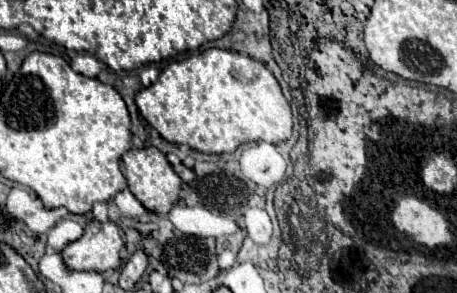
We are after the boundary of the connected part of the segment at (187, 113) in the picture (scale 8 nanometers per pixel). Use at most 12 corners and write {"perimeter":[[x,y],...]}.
{"perimeter":[[210,48],[136,94],[170,144],[204,154],[292,136],[258,60]]}

